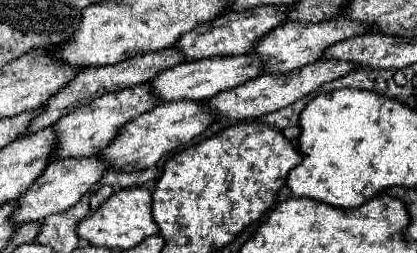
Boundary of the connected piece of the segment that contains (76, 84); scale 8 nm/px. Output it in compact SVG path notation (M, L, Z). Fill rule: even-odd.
M170 47L170 49L162 49L162 51L156 51L156 53L144 53L144 55L136 55L136 57L130 57L126 61L120 61L116 65L104 65L104 67L86 67L82 69L60 93L56 93L44 107L44 111L30 123L28 127L28 133L36 133L44 127L50 127L54 123L60 121L60 117L72 113L74 109L82 107L82 105L88 105L94 97L100 97L100 95L106 95L106 93L112 93L116 89L126 89L126 87L134 87L134 85L140 85L140 83L146 83L150 79L154 79L160 71L168 69L168 67L176 67L184 61L186 57L182 55L182 51L176 51L176 47Z

